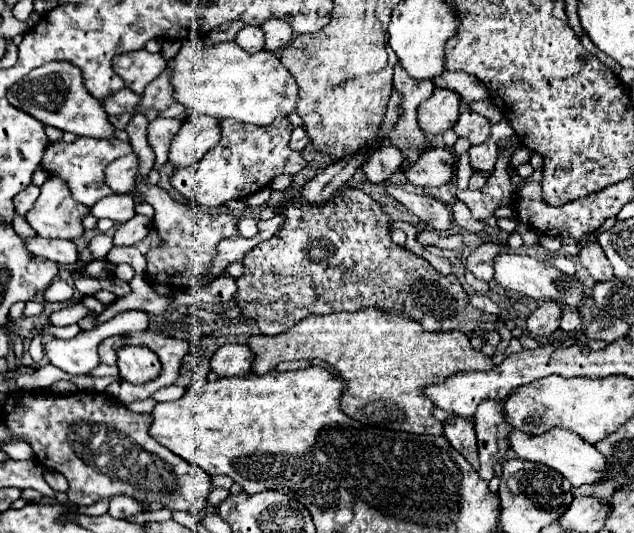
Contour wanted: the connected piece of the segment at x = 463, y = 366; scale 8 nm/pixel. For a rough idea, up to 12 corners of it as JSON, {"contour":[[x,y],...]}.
{"contour":[[376,308],[248,338],[252,374],[328,362],[352,420],[442,434],[420,396],[492,360]]}

